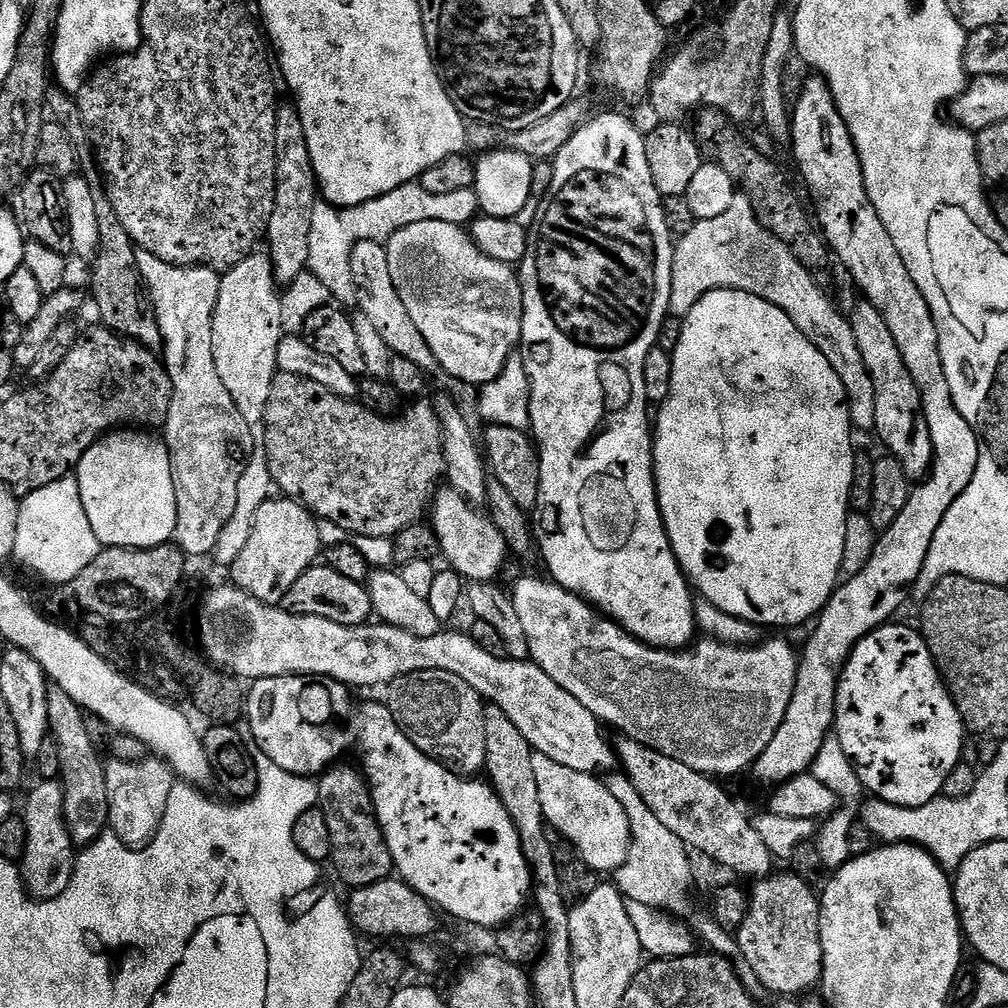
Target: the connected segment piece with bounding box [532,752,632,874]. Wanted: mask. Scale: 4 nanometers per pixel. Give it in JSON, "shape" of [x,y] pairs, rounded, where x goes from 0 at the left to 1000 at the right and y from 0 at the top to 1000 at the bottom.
{"shape":[[[529,746],[528,751],[541,814],[571,840],[581,859],[596,867],[609,867],[621,855],[627,838],[625,812],[613,792],[588,767],[565,764],[565,760],[557,760],[537,746]]]}

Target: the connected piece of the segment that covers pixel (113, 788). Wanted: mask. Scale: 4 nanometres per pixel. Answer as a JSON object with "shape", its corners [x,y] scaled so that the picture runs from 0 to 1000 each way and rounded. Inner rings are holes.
{"shape":[[[148,752],[141,756],[108,753],[103,759],[103,767],[107,785],[107,817],[110,825],[126,841],[138,843],[150,837],[161,819],[161,812],[169,796],[169,784],[173,777],[170,760],[158,752]]]}

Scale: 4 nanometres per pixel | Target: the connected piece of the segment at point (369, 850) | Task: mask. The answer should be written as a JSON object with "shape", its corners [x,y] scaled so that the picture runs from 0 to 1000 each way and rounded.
{"shape":[[[334,756],[316,771],[316,803],[323,812],[329,840],[328,860],[333,860],[337,873],[346,882],[367,879],[379,875],[391,865],[387,839],[381,830],[379,819],[373,811],[369,795],[369,783],[356,761],[348,762],[345,756]]]}

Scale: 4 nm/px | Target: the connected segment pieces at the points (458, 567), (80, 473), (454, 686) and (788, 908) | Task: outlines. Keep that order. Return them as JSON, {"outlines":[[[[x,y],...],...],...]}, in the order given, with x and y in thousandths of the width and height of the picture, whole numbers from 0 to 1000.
{"outlines":[[[[438,483],[429,496],[427,523],[437,539],[437,552],[444,555],[443,563],[464,577],[488,577],[497,570],[500,557],[506,552],[504,540],[487,515],[454,486]]],[[[115,427],[110,431],[99,434],[95,439],[85,446],[85,450],[79,456],[79,461],[73,465],[73,471],[79,489],[81,490],[81,502],[85,506],[85,514],[89,514],[89,522],[93,530],[99,535],[100,541],[104,544],[152,544],[158,540],[168,539],[175,531],[175,491],[173,490],[173,474],[171,473],[171,463],[169,462],[169,450],[167,443],[163,441],[162,436],[158,432],[147,427]]],[[[419,665],[403,669],[390,675],[384,687],[385,702],[415,744],[423,747],[428,754],[464,772],[481,765],[481,695],[470,684],[462,681],[454,669],[446,669],[442,665]]],[[[779,863],[778,866],[759,869],[749,874],[750,878],[744,881],[744,903],[740,907],[740,915],[736,915],[733,925],[730,926],[730,934],[734,939],[734,947],[737,955],[742,955],[742,960],[763,980],[766,984],[775,984],[773,987],[778,990],[793,989],[793,984],[798,984],[801,980],[806,980],[814,975],[817,966],[817,947],[815,946],[815,931],[813,930],[813,894],[811,886],[808,884],[807,878],[802,877],[795,869],[787,867],[785,864]]]]}

